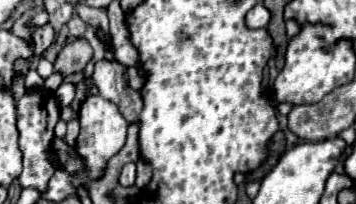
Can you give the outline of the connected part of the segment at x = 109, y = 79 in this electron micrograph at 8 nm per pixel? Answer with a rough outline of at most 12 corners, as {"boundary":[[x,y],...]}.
{"boundary":[[96,62],[92,82],[118,106],[138,120],[142,96],[128,86],[120,62]]}

